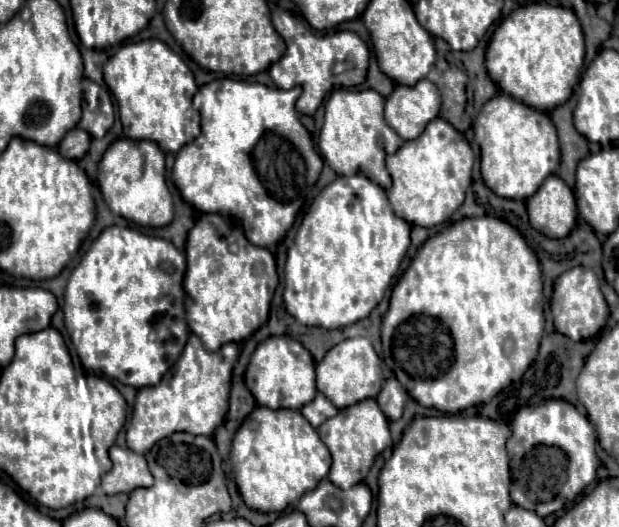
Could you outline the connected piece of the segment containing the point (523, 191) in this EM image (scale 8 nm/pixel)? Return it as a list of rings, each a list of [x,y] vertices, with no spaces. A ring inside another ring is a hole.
[[[504,94],[488,100],[476,122],[474,136],[480,144],[480,170],[486,186],[500,198],[528,200],[540,188],[546,176],[552,176],[560,164],[558,132],[546,112],[516,102]]]

